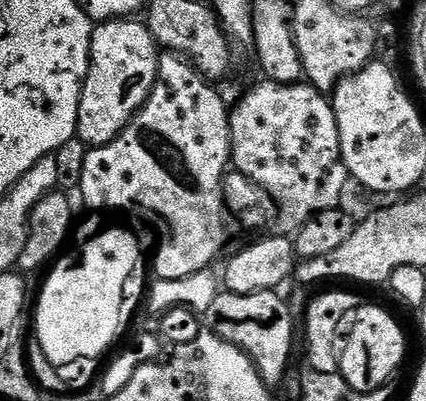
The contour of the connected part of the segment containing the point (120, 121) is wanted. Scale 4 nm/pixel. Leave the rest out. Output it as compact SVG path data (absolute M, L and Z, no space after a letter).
M137 17L114 18L110 22L97 23L90 37L90 67L80 92L80 112L78 113L77 141L83 142L86 148L103 146L116 136L138 115L138 110L148 100L158 75L160 47L152 36L145 21L137 22Z

